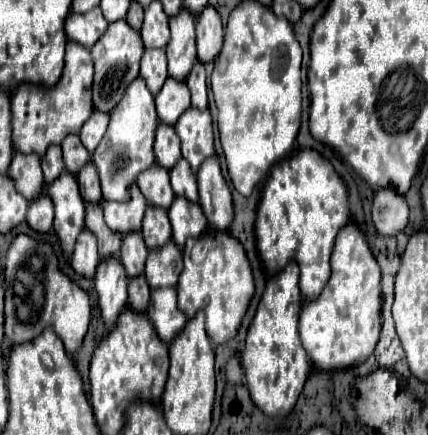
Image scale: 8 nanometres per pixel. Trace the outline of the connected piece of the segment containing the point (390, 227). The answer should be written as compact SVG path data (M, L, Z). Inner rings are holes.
M379 190L373 198L373 224L381 236L397 236L409 218L409 208L403 196L393 190Z

